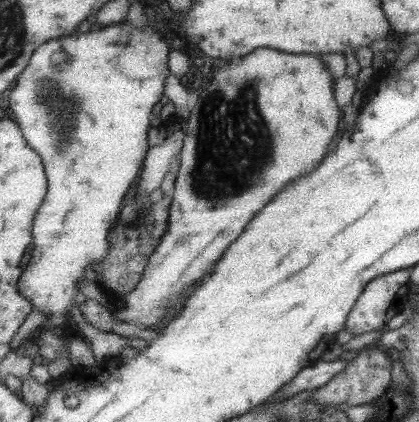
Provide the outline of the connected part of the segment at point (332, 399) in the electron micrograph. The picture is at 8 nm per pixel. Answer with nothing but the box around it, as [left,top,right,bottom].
[311,349,392,406]

